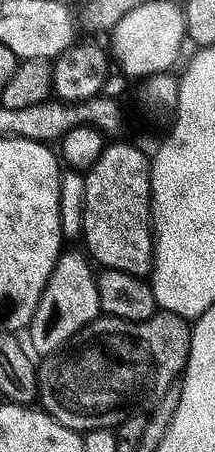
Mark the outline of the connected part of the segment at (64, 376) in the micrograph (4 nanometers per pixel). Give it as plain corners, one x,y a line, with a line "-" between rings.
159,311
154,314
152,319
148,319
144,323
132,323
131,321
125,321
119,317
108,317
101,316
98,320
93,321
88,328
84,331
77,333
66,346
65,350
61,353
55,353
53,357
49,358
45,362
46,366
41,366
40,369
40,397
42,395
42,403
40,403
41,408
45,410
46,413
54,415
56,414
57,420
62,423
66,428
75,429
79,428
78,417
70,409
62,409
57,413
58,409
58,393
62,393
66,389
66,385
70,389
74,389
74,399
80,405
134,405
130,407
141,407
143,410
150,411
153,410
155,405
160,404
164,399
164,395
168,395
170,389
175,388
176,381
174,381
174,372
185,370
186,363
188,360
188,350
190,348
190,334
191,330
188,328
187,318
175,317
173,313
167,313
165,311

